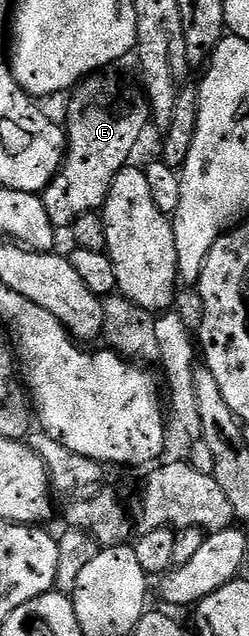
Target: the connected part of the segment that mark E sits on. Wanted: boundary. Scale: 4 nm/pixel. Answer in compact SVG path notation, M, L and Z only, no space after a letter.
M89 77L75 88L76 100L72 103L72 116L66 122L66 138L68 150L60 171L52 179L52 184L42 192L46 205L46 213L50 213L50 221L57 229L68 229L78 217L91 211L100 211L108 200L114 179L124 167L129 166L132 154L140 143L140 134L150 127L150 111L147 106L123 107L120 104L120 91L112 83L100 79L104 77Z

